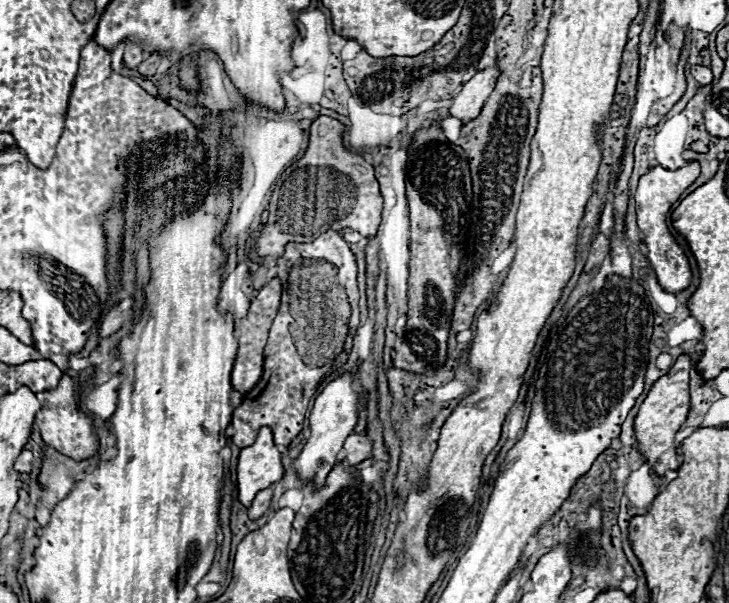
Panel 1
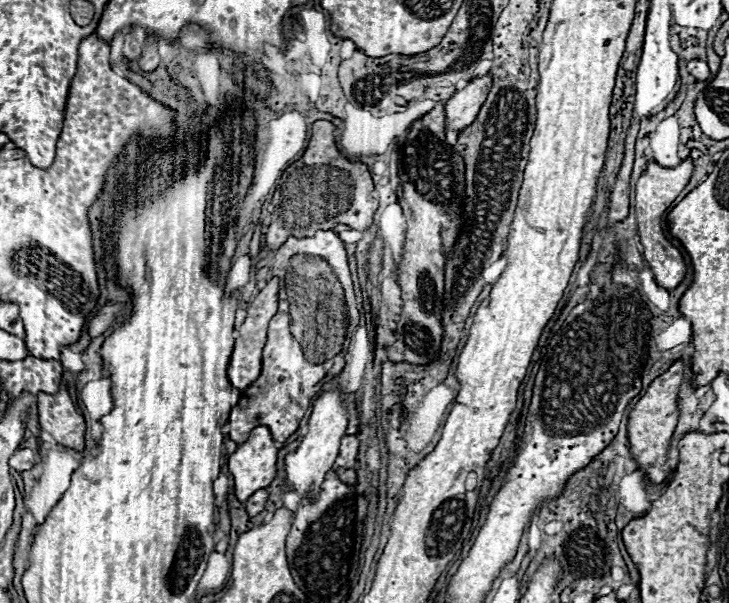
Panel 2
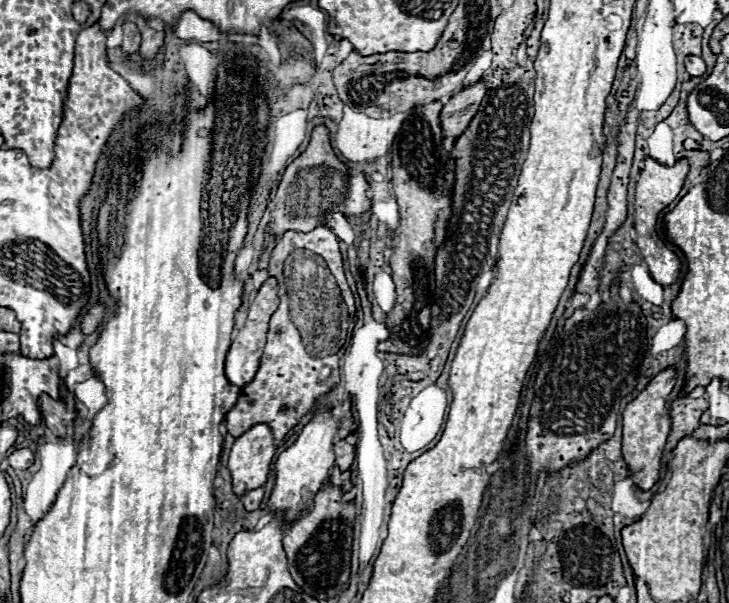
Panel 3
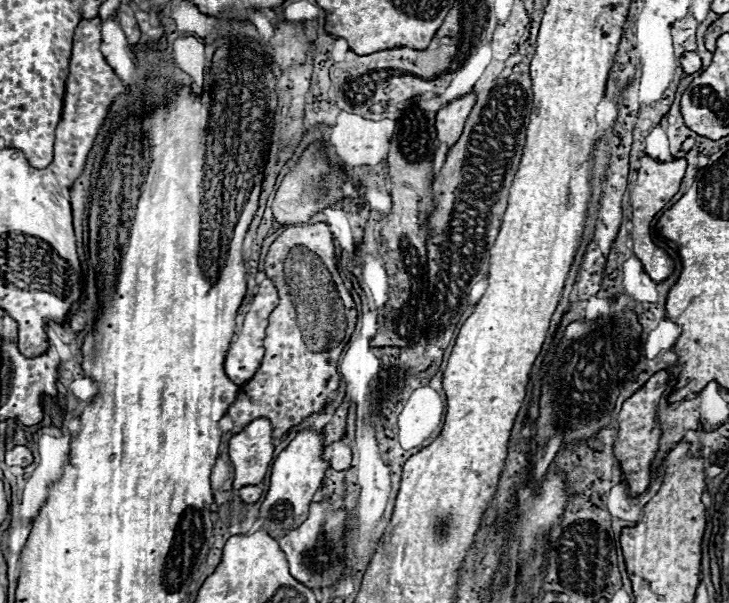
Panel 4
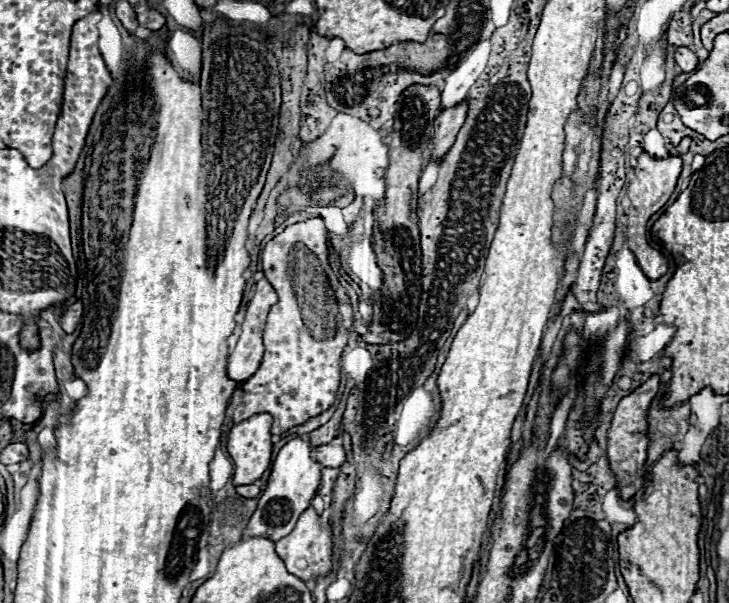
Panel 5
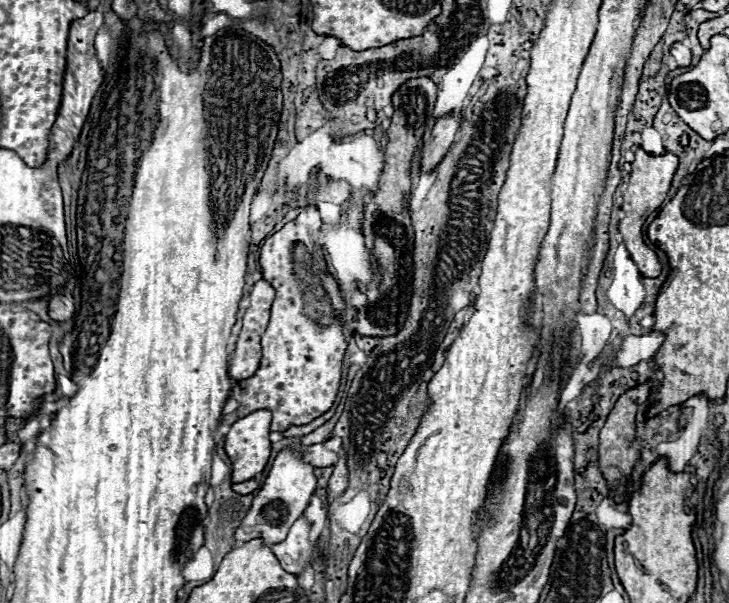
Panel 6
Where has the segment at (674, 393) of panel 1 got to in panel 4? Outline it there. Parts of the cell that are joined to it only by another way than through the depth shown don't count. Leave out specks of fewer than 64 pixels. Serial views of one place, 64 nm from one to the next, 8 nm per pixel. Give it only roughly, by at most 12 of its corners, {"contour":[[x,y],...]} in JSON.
{"contour":[[656,372],[618,414],[614,454],[632,496],[652,480],[662,436]]}

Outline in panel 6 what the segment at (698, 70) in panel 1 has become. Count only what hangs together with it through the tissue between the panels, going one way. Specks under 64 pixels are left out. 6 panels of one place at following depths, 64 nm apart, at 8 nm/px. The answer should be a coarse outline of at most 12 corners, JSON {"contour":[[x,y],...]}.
{"contour":[[672,44],[670,54],[680,68],[692,64],[692,52],[688,46]]}

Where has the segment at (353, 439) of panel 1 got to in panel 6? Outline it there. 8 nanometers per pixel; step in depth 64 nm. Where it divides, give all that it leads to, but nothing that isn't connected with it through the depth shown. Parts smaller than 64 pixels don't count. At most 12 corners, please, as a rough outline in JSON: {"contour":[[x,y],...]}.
{"contour":[[324,444],[306,446],[306,462],[328,468],[338,462],[338,454]]}

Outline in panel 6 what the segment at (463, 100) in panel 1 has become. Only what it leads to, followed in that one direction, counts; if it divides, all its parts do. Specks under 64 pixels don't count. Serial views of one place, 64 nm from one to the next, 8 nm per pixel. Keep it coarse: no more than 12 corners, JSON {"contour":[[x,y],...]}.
{"contour":[[462,118],[436,120],[422,150],[420,172],[436,168],[454,144]]}

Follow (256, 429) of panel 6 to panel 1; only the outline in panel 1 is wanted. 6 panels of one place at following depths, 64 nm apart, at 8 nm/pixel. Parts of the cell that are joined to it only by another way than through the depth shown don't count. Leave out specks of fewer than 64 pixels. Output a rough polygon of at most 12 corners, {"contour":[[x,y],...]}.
{"contour":[[262,428],[238,458],[238,498],[254,496],[284,476],[282,454]]}

